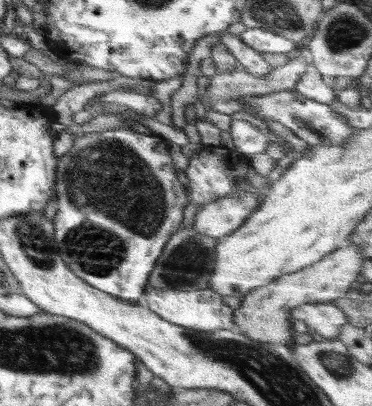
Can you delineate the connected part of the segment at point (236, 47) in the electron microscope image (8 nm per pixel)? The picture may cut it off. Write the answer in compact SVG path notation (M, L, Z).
M222 31L220 42L230 50L230 54L236 58L239 67L248 71L252 75L264 77L270 73L270 63L262 59L260 53L248 46L239 36L235 36L228 31Z

